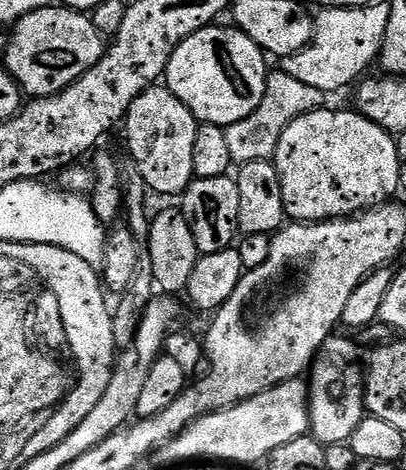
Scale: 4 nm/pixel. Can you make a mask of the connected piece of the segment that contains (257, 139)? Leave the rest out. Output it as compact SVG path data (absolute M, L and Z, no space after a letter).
M280 70L270 71L264 96L255 112L225 129L233 162L241 165L251 160L272 159L277 153L279 137L286 130L287 124L299 115L322 109L326 102L327 96L317 88L308 87Z

